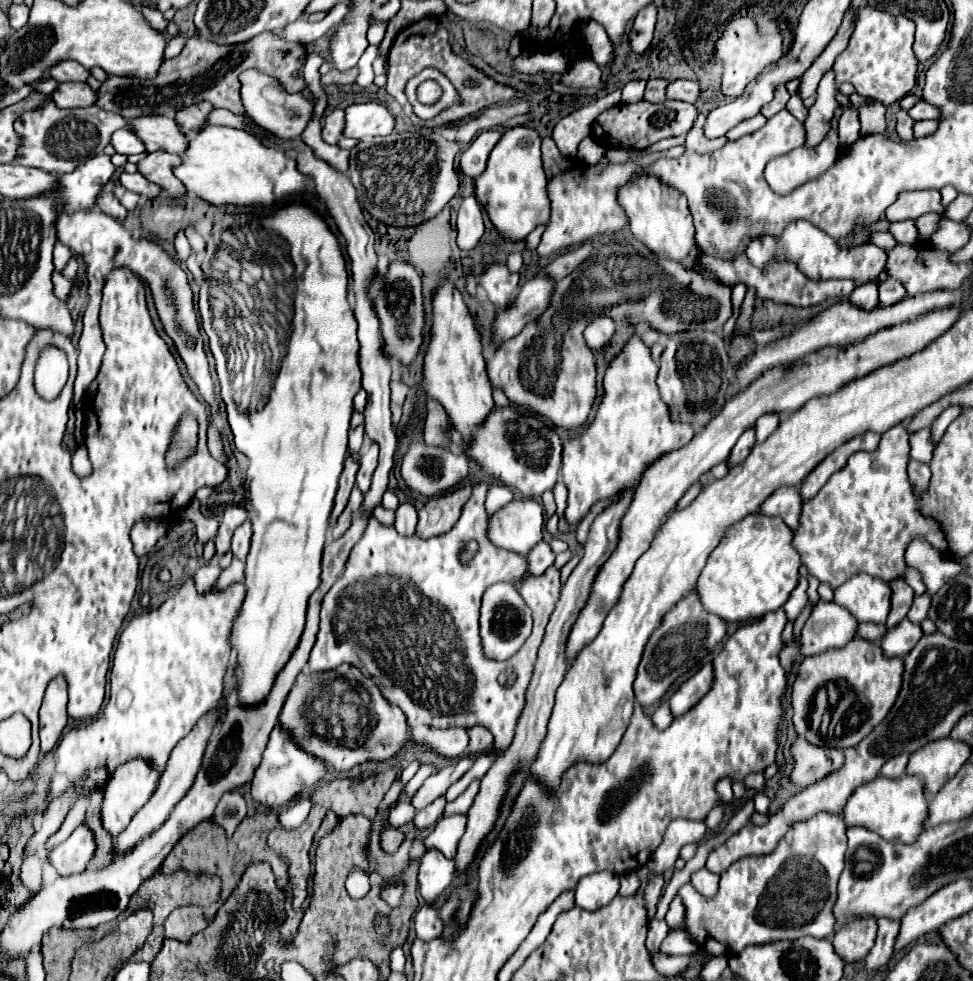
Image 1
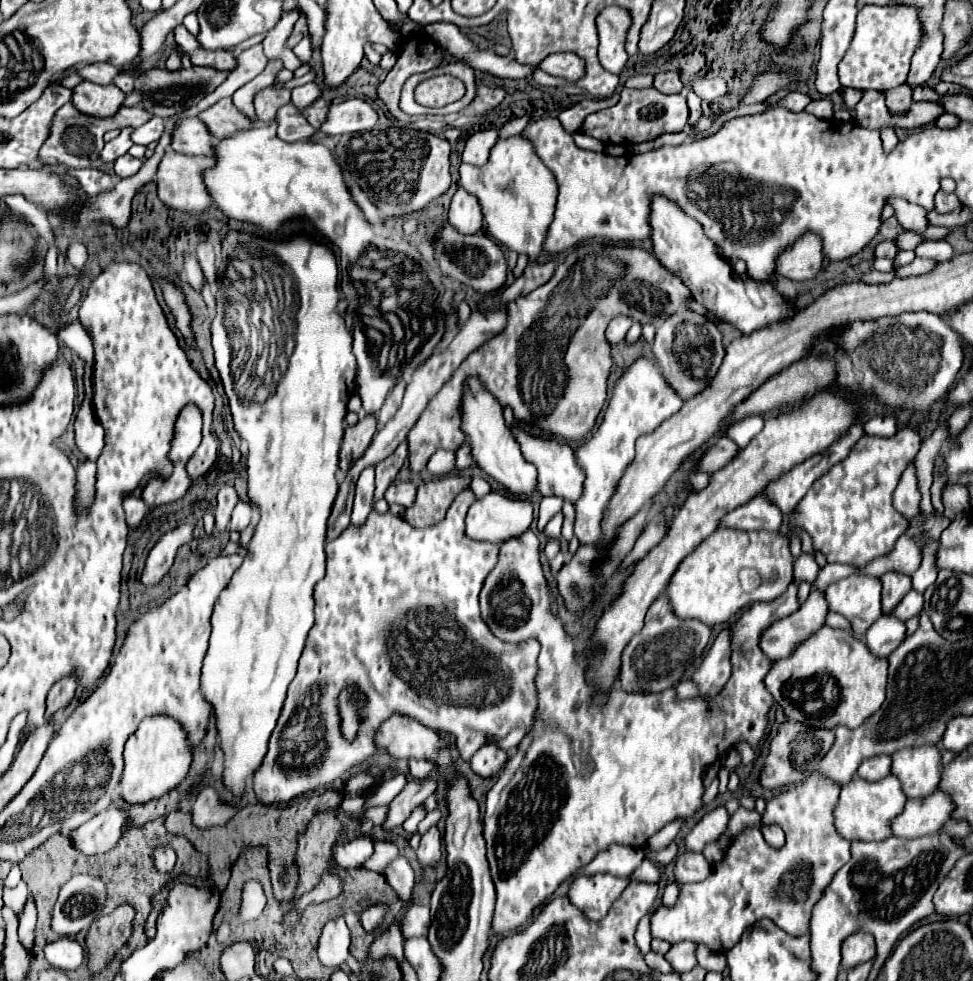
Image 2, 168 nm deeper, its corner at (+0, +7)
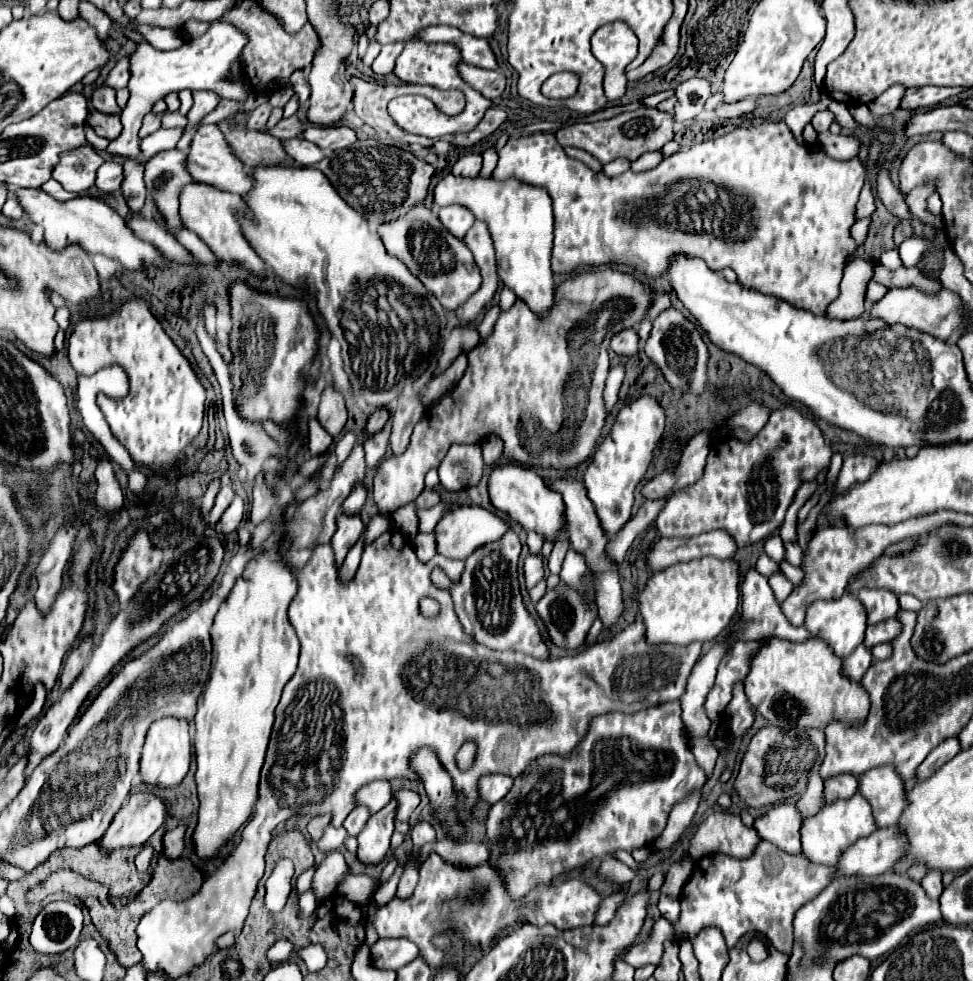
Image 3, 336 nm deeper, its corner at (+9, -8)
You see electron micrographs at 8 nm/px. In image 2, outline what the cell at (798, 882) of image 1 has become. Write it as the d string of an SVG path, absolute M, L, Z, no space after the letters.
M815 771L807 781L799 785L791 785L781 793L779 797L773 797L767 801L767 809L761 815L761 823L777 823L785 831L785 845L781 849L773 849L767 845L767 841L761 835L759 827L745 827L727 847L725 857L713 865L711 875L701 883L687 883L679 885L681 895L673 907L659 905L655 913L651 915L651 937L663 939L671 945L679 941L701 941L709 945L713 951L723 953L729 951L737 941L741 939L743 931L753 927L763 917L771 919L775 925L779 925L785 933L793 937L801 937L809 933L809 913L813 905L821 899L821 893L833 879L833 875L851 859L849 841L843 837L837 837L837 831L833 829L833 801L837 801L837 793L841 787L831 781L829 777Z

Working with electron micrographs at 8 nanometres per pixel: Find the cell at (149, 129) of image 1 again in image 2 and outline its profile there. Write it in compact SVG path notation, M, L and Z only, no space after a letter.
M193 117L183 119L179 127L173 133L173 151L179 151L183 155L215 155L215 143L213 135L209 133L207 125Z

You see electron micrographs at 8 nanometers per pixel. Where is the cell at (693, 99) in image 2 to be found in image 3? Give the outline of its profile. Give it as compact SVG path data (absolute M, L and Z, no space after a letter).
M690 78L676 88L676 106L674 116L678 122L688 122L696 118L702 110L706 100L710 98L710 84L704 78Z

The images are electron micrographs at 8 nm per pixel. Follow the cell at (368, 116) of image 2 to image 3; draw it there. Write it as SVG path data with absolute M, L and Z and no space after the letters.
M310 126L302 132L302 138L314 142L322 150L350 148L356 142L356 132L348 126Z

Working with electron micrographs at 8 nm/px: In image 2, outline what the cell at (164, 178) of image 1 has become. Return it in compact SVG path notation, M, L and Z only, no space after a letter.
M167 151L161 159L161 165L157 169L157 189L159 189L159 199L177 211L207 211L213 205L213 199L203 183L203 173L207 169L215 167L215 159L213 157L193 157L193 155L183 155L177 151Z

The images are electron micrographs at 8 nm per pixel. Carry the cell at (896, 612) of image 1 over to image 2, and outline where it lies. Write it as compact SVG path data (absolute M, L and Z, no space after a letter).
M885 573L879 577L883 585L883 613L891 613L893 607L911 591L911 579L903 573Z

